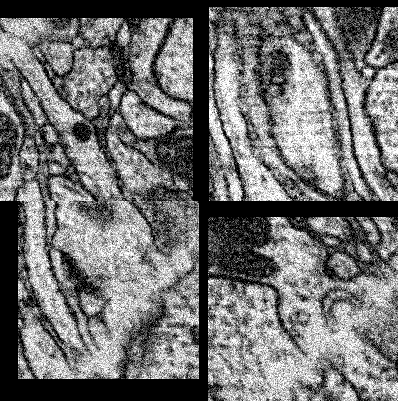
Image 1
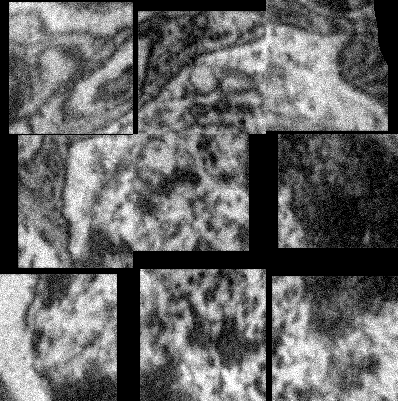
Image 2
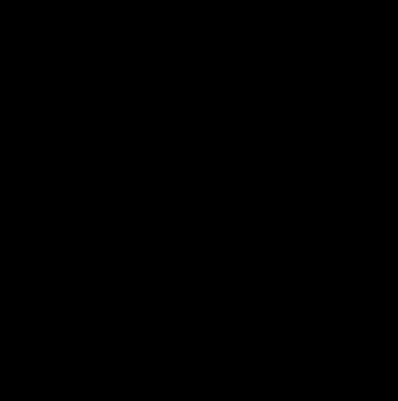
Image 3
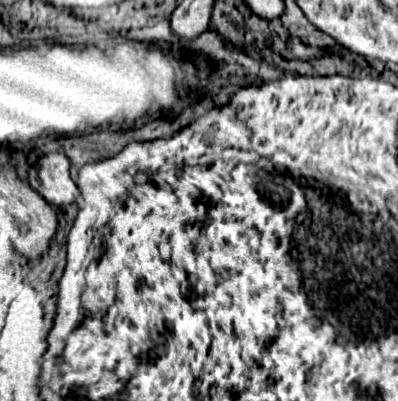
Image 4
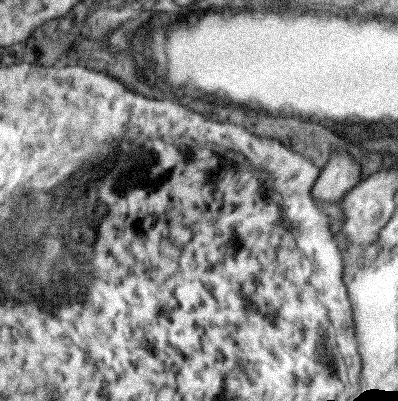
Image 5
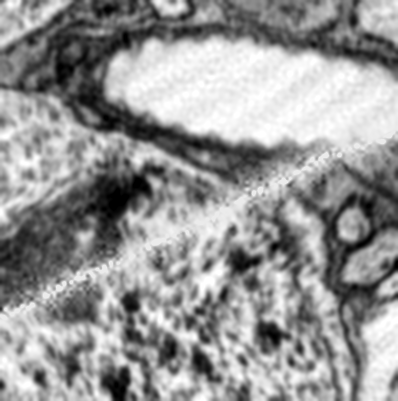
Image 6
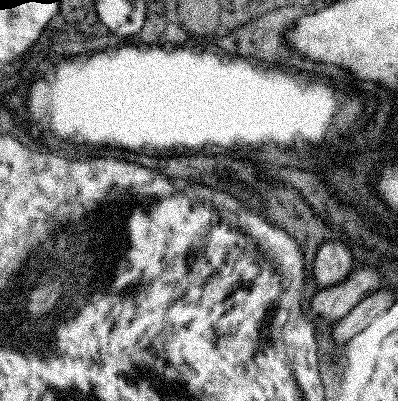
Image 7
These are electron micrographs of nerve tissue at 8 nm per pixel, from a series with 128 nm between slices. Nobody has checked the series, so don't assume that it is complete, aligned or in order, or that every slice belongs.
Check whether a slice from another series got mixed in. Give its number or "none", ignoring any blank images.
1

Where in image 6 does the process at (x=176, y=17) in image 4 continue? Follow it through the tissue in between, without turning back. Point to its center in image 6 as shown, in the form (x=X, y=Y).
(x=168, y=0)

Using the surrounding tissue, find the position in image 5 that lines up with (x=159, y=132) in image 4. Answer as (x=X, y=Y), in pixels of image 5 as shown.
(x=237, y=108)

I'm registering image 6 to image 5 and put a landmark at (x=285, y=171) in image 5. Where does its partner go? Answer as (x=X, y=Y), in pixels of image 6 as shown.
(x=292, y=191)

